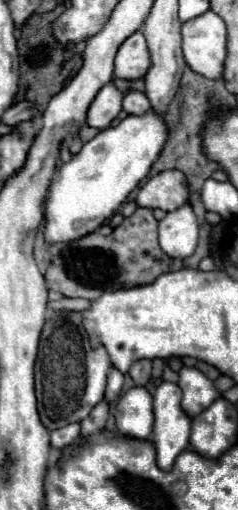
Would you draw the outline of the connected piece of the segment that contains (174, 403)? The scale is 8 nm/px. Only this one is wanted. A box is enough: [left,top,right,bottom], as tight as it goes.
[151,382,191,470]

